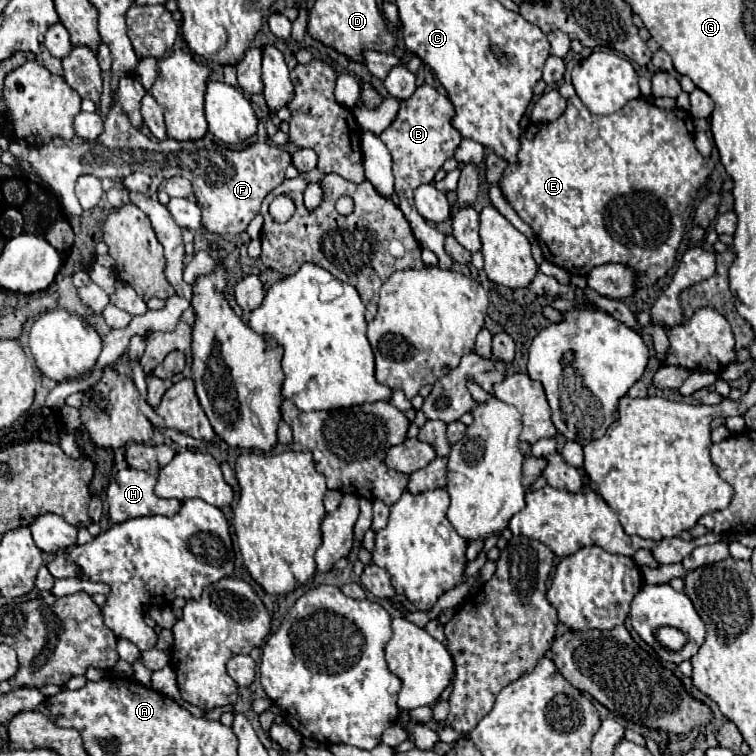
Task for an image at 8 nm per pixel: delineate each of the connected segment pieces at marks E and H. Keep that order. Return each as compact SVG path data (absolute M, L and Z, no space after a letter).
M578 97L568 99L568 109L560 115L560 119L552 123L530 123L520 139L520 153L518 161L510 163L502 177L500 177L500 189L508 203L514 207L514 211L520 215L524 223L532 227L532 231L538 237L538 245L544 253L544 259L558 265L558 267L572 267L568 269L570 273L586 273L592 267L604 265L604 263L626 263L632 269L636 269L642 275L642 287L654 283L656 279L664 277L666 271L674 265L676 261L676 251L684 235L684 213L688 213L690 205L694 203L698 189L708 181L710 173L714 171L712 159L704 159L698 149L694 147L694 125L692 125L692 115L682 111L682 109L660 109L656 105L646 103L644 99L632 99L628 101L618 113L612 115L592 115L586 105Z
M130 467L118 471L106 491L110 519L114 523L122 523L142 515L174 515L180 509L180 501L156 497L154 485L156 477L146 471Z

